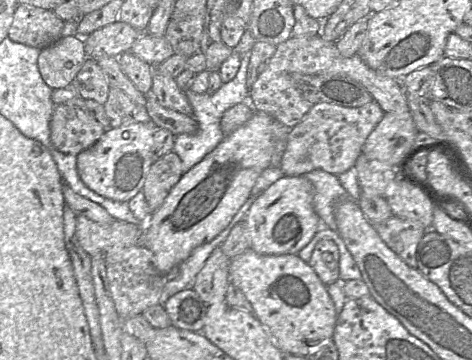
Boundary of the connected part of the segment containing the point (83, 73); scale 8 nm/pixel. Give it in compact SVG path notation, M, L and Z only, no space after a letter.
M87 58L71 84L83 100L93 100L101 105L106 103L109 84L96 60Z

